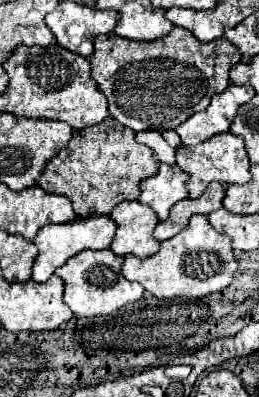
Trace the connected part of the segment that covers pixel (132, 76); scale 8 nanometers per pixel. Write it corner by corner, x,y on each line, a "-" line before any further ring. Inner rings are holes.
174,26
170,34
166,34
166,38
158,38
154,42
134,42
114,34
96,36
94,54
90,58
90,66
92,66
90,74
92,80
98,84
98,88
104,92
104,96
108,98
110,116
114,116
120,124
132,128
134,132
174,130
192,114
206,110
210,98
228,88
230,84
228,70
238,62
240,62
238,48
232,42
228,42
224,36
204,44
196,40
190,30

